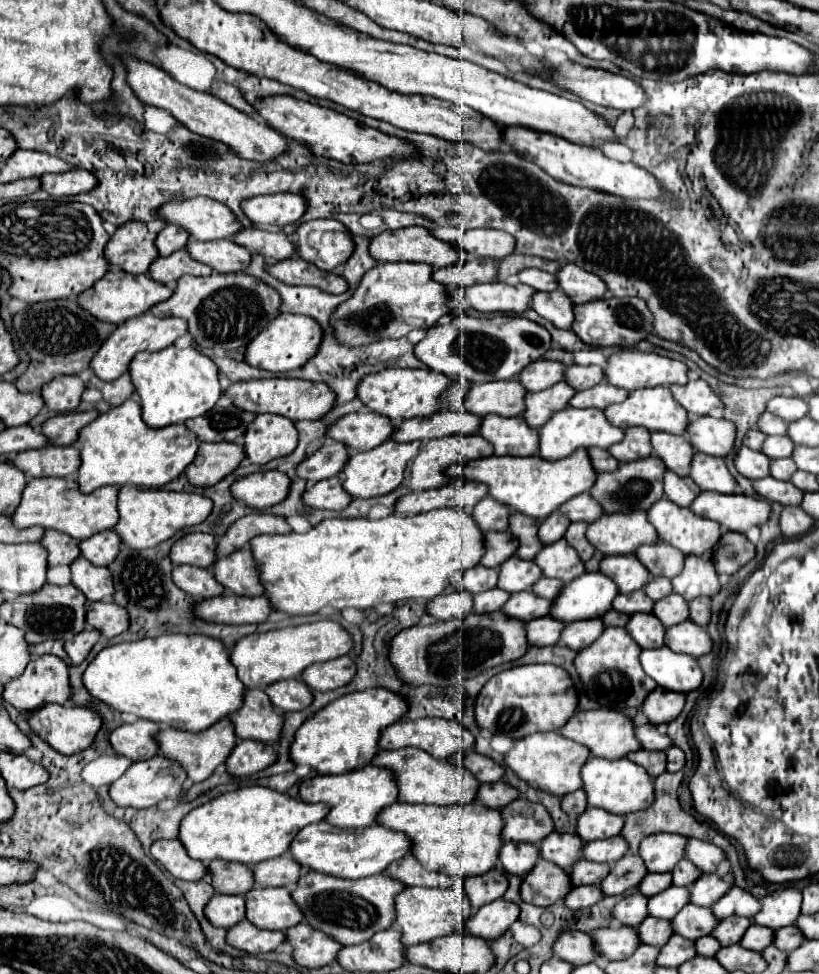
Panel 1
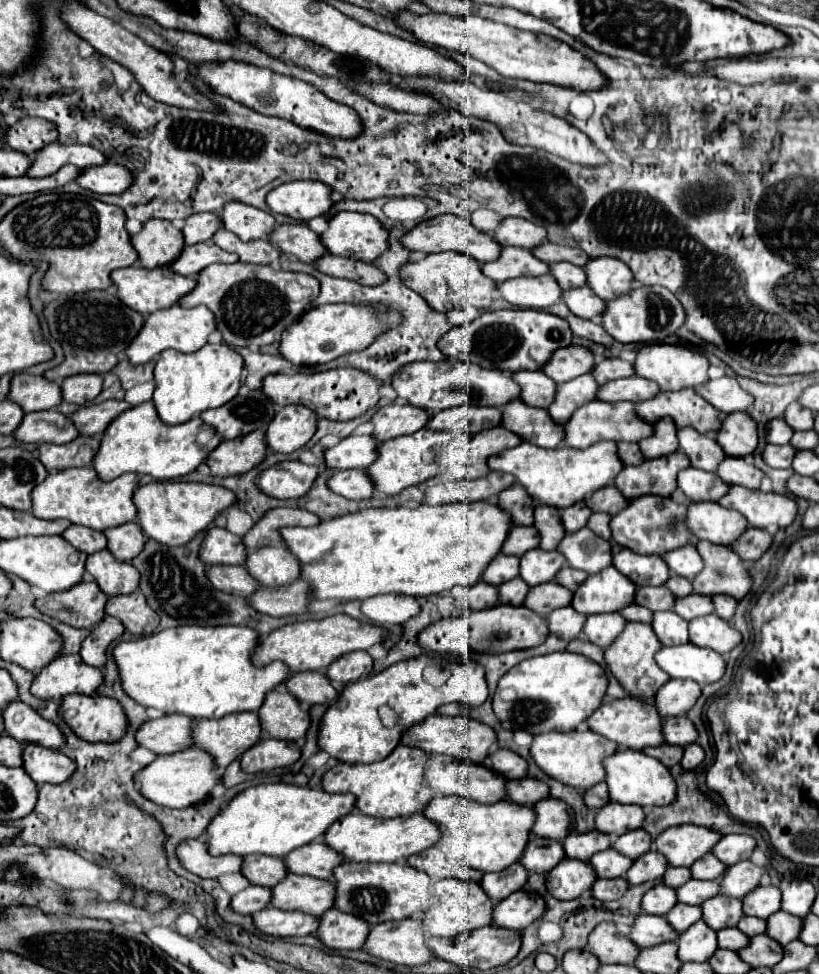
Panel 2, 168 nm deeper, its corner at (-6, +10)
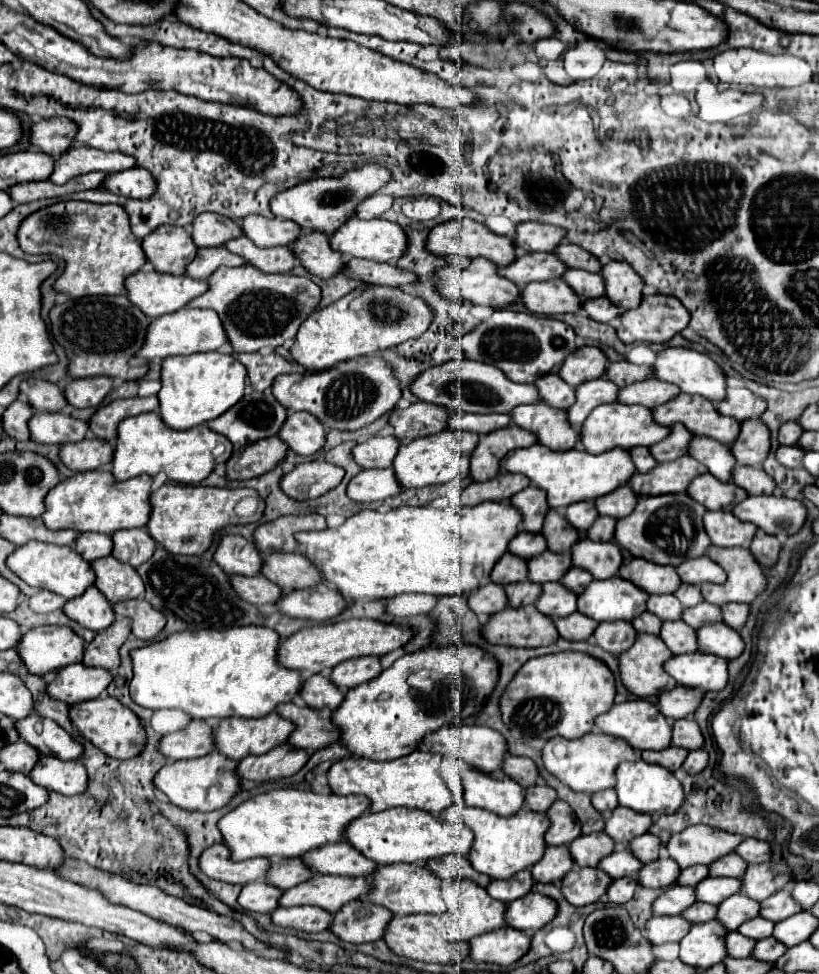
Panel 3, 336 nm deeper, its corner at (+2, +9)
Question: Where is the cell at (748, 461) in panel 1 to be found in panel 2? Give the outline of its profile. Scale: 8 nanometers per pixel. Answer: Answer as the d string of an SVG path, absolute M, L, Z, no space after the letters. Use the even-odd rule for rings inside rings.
M766 445L762 451L762 459L774 469L788 469L794 453L796 449L792 445Z

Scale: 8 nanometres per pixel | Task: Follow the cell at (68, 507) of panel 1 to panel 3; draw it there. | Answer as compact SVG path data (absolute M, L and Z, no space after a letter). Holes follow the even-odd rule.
M110 470L80 472L74 478L60 482L46 496L46 512L42 514L44 524L50 530L78 530L78 532L102 532L114 534L128 528L144 528L150 520L152 504L152 478L138 476L124 482L112 478Z

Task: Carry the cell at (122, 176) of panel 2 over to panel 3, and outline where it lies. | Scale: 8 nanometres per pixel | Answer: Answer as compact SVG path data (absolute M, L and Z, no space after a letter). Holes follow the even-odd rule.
M132 168L132 170L122 170L114 172L104 180L104 190L110 190L114 194L122 194L128 198L138 198L146 200L154 196L154 176L146 168Z

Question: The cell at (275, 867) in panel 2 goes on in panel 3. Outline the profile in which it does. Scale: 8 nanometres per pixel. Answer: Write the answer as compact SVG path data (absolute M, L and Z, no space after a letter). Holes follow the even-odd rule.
M284 858L284 860L274 860L268 872L268 880L270 884L288 890L294 888L306 880L310 880L314 876L314 872L304 864L302 858Z

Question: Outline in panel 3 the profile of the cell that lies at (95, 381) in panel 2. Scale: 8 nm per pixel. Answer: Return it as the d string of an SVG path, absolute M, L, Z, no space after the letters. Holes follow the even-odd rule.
M94 376L82 380L70 380L64 388L68 404L76 408L98 408L108 392L112 390L112 378L108 376Z

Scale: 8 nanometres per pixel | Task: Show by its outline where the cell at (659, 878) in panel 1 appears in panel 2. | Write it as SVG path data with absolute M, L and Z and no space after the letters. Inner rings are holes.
M668 867L664 877L662 877L662 883L668 885L668 887L680 887L688 879L690 879L690 869L688 867Z

